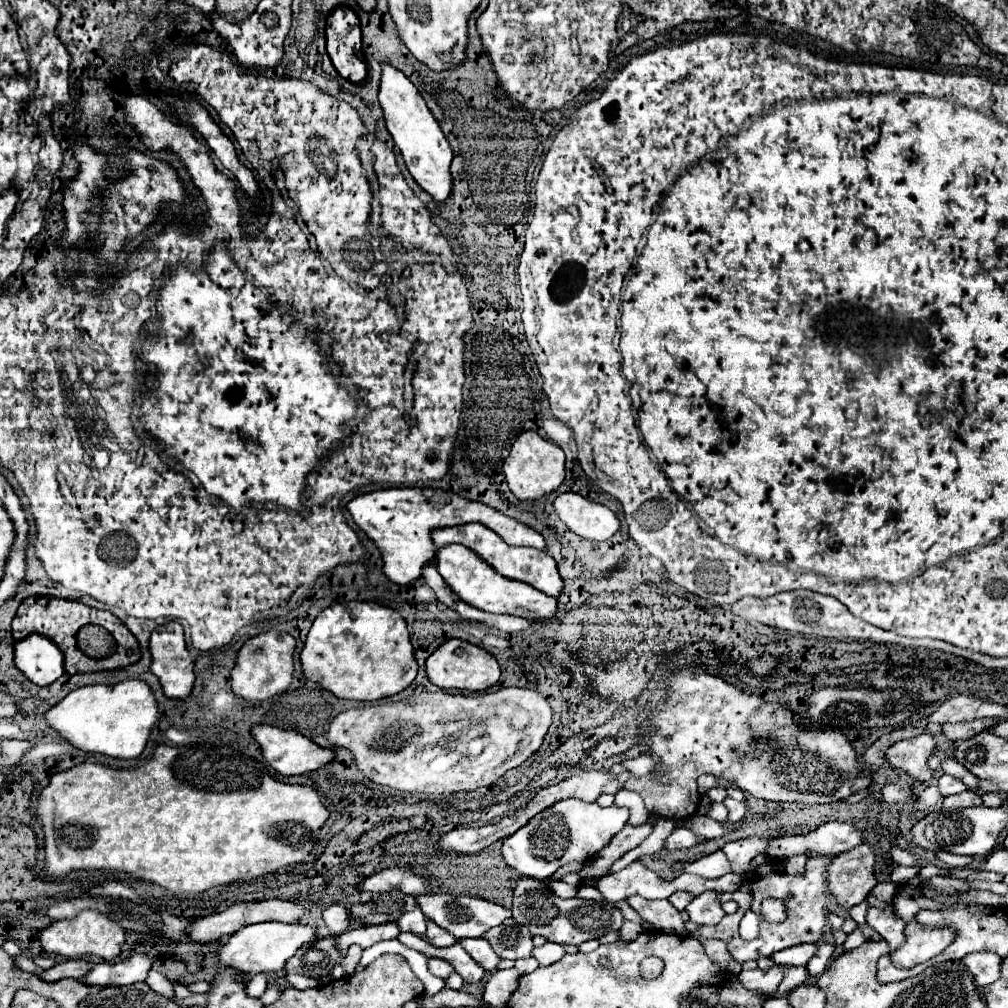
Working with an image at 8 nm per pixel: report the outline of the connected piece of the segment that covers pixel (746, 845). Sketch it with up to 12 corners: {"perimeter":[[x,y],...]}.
{"perimeter":[[770,838],[728,842],[722,850],[742,878],[751,874],[750,860],[762,854]]}

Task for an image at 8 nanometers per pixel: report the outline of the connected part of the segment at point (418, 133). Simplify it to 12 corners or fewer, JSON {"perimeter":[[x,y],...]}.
{"perimeter":[[382,66],[386,128],[436,202],[452,194],[452,148],[416,86]]}

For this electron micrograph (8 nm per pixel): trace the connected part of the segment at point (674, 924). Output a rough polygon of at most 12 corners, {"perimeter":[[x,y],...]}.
{"perimeter":[[628,898],[656,930],[684,934],[680,912],[668,900]]}

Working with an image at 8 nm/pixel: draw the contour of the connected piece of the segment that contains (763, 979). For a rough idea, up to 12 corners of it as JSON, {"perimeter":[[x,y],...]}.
{"perimeter":[[786,966],[742,970],[738,980],[746,990],[772,996]]}

